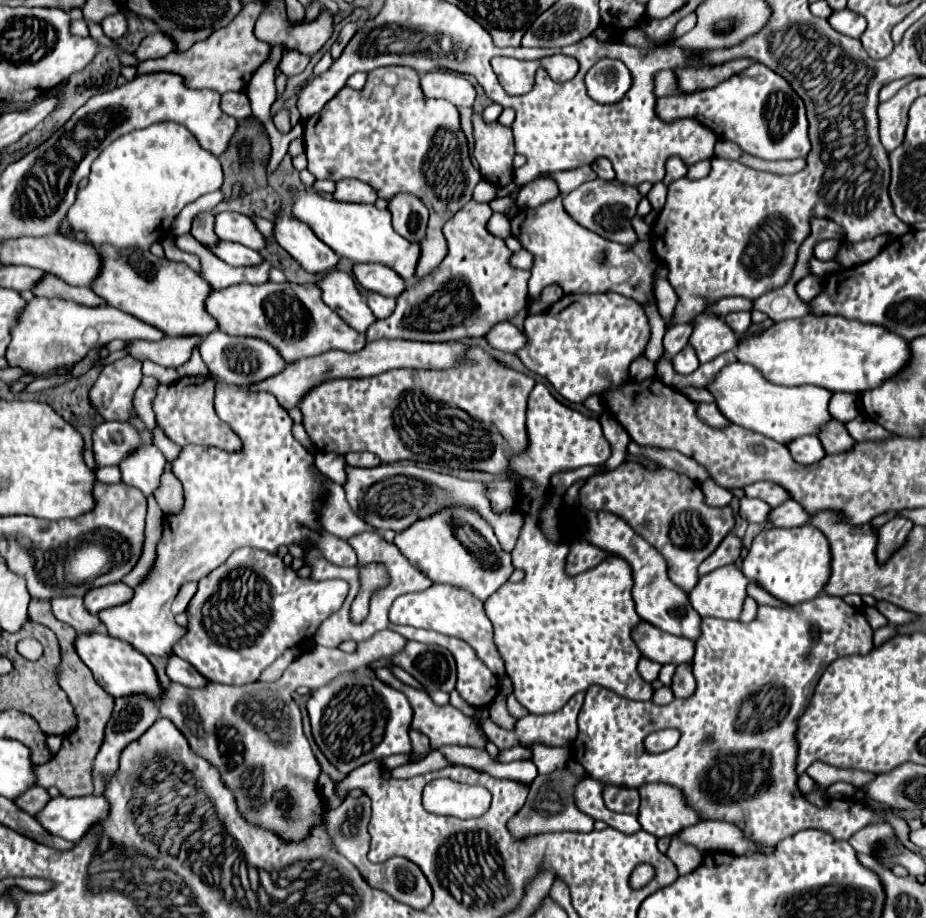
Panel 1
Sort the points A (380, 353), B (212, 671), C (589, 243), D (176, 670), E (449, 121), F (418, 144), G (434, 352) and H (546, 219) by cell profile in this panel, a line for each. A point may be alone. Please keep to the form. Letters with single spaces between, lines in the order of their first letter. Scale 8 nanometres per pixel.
A G
B
C H
D
E F

